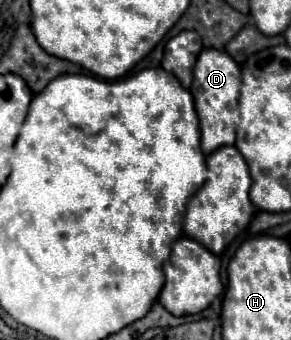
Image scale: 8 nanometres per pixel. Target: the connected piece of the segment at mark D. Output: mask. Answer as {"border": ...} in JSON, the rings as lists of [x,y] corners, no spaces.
{"border":[[[204,49],[194,67],[194,81],[190,93],[200,119],[200,147],[208,155],[218,147],[236,147],[236,127],[240,123],[240,87],[242,68],[226,51]]]}

